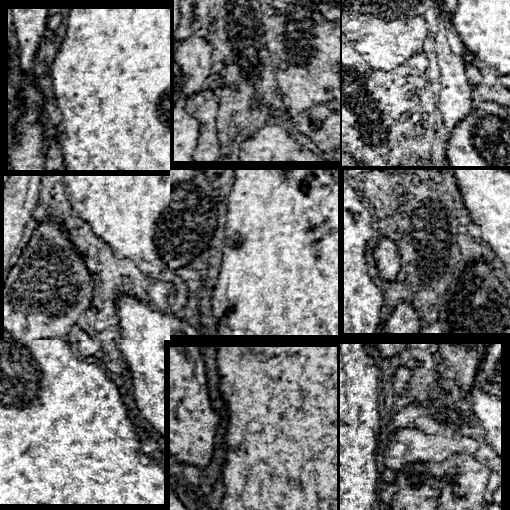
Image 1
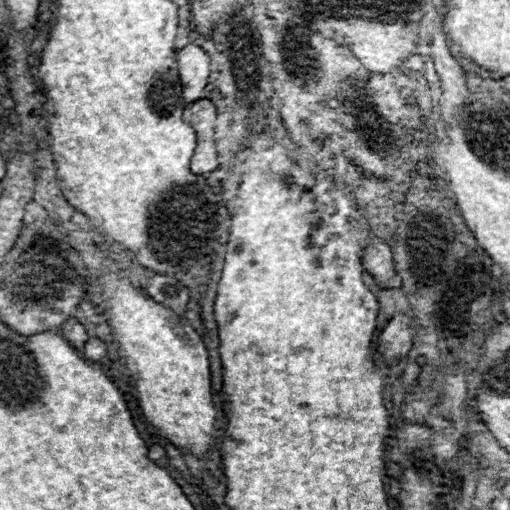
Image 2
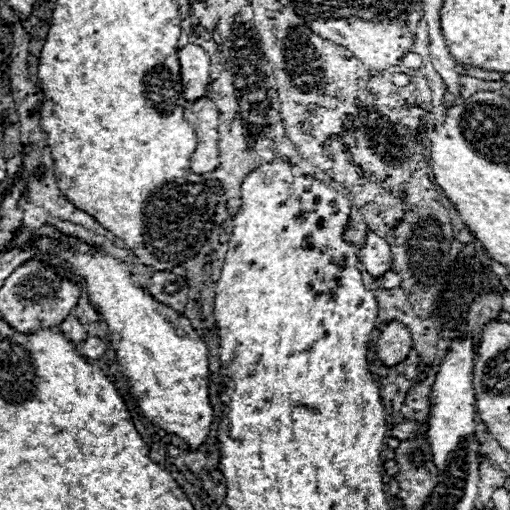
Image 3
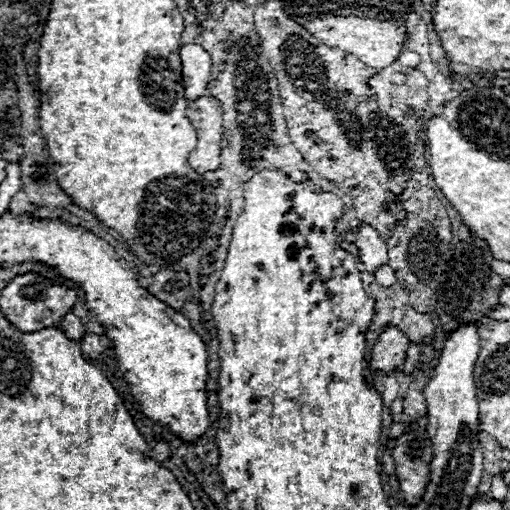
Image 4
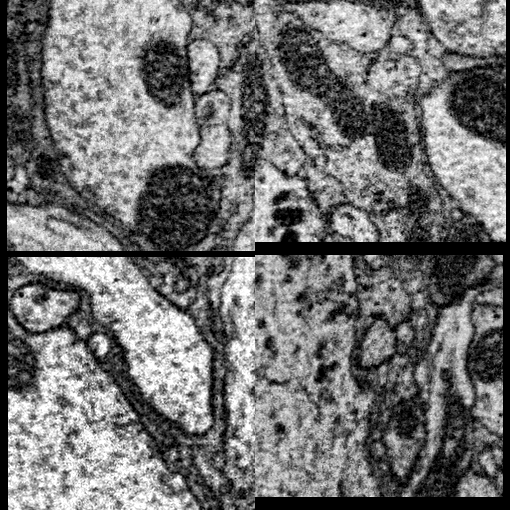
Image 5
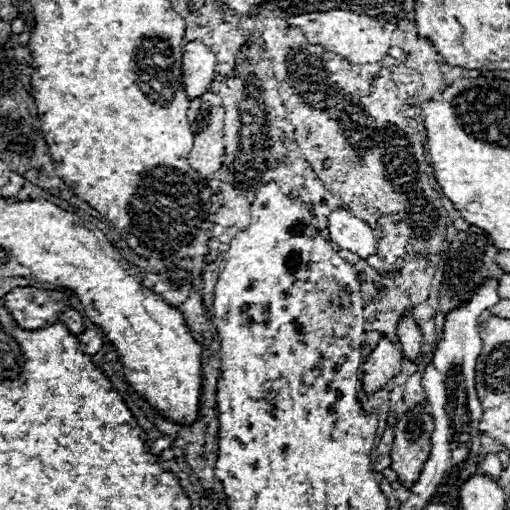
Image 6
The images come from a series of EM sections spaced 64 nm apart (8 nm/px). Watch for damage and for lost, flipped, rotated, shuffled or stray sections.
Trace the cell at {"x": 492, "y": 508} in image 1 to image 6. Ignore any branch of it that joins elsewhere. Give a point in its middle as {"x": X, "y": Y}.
{"x": 491, "y": 465}

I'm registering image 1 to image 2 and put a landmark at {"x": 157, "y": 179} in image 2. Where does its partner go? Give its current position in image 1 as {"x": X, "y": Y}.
{"x": 161, "y": 185}

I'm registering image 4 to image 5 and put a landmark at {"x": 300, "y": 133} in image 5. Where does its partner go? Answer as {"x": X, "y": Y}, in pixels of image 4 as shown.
{"x": 305, "y": 146}

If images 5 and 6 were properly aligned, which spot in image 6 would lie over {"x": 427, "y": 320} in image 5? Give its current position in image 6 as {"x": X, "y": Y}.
{"x": 435, "y": 334}

